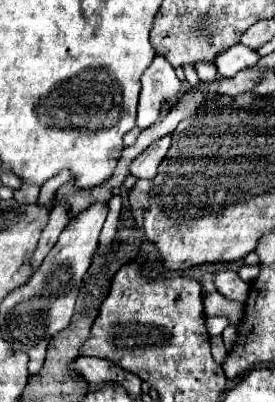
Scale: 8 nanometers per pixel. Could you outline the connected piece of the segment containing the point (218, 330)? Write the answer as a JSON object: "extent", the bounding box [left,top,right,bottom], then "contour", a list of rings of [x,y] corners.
{"extent":[207,317,229,335],"contour":[[[207,317],[207,331],[211,333],[211,335],[221,335],[223,333],[223,329],[227,327],[229,323],[227,323],[227,319],[219,319],[219,317]]]}

